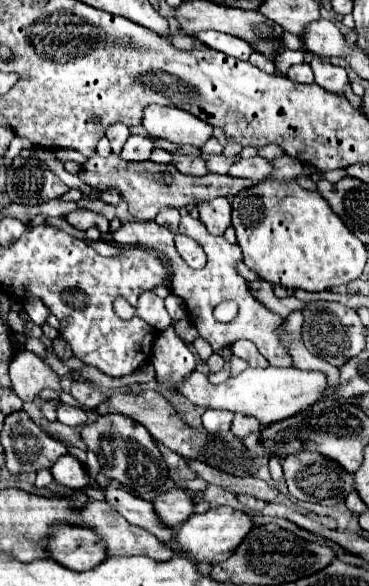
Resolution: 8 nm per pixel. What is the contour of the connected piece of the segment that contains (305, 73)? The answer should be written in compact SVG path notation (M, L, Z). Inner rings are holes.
M301 63L301 65L293 65L287 73L287 77L291 81L297 81L297 83L313 83L313 73L311 73L311 67L307 63Z

